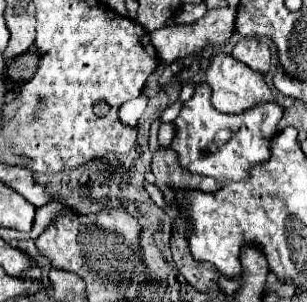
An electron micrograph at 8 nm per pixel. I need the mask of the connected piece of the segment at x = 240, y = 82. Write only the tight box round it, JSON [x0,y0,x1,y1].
[205,53,275,113]

